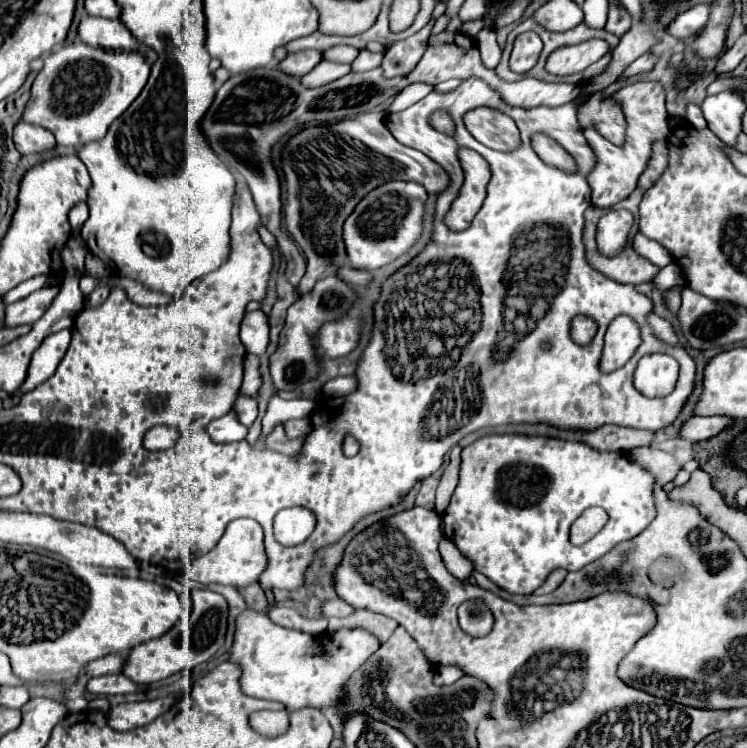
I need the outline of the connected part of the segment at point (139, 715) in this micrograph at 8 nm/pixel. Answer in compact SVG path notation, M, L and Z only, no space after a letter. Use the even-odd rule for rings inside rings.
M164 698L156 700L142 700L142 702L126 702L112 706L108 712L108 724L114 730L132 730L138 726L144 726L158 716L164 714Z

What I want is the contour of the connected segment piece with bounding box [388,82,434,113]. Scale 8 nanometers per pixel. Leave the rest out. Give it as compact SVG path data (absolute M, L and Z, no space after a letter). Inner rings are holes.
M412 83L405 87L393 100L388 113L399 112L421 100L433 91L433 86L425 83Z

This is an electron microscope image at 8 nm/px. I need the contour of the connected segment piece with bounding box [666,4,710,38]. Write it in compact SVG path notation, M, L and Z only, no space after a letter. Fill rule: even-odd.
M698 4L696 8L690 8L688 12L682 12L680 16L676 16L676 20L672 20L672 24L668 24L666 32L670 36L676 36L676 38L694 36L704 26L704 22L708 20L708 10L710 8L706 4Z

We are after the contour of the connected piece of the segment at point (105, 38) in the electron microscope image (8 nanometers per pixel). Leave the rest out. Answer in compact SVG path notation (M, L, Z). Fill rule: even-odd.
M84 16L78 26L78 36L84 44L104 50L144 50L148 62L156 62L156 52L142 46L120 20L104 20L98 16Z

